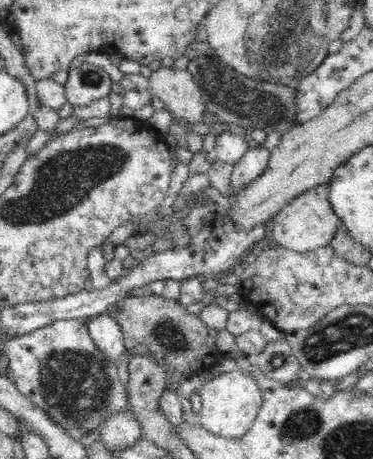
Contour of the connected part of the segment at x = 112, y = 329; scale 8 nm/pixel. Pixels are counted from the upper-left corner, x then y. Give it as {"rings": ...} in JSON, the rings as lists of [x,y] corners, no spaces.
{"rings":[[[105,314],[90,318],[87,323],[89,334],[93,337],[99,350],[109,358],[118,360],[126,351],[125,335],[119,321]]]}

